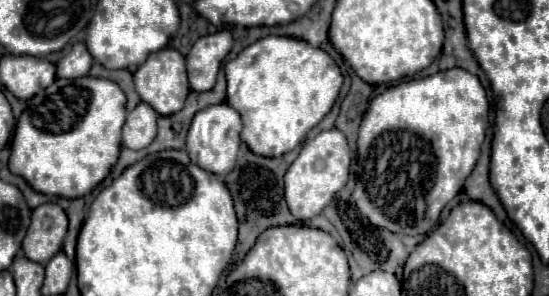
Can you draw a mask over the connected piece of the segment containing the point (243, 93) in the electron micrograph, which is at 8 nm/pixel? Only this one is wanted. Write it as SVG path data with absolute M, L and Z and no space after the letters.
M266 36L256 40L230 60L224 66L224 72L228 82L226 102L242 116L242 142L260 156L282 156L294 150L308 130L312 130L330 112L342 88L340 68L322 48L314 48L308 42L290 36Z

